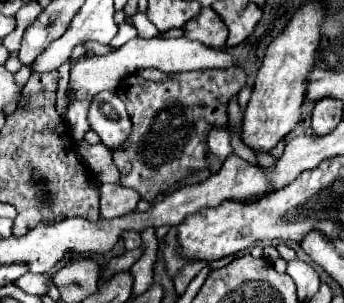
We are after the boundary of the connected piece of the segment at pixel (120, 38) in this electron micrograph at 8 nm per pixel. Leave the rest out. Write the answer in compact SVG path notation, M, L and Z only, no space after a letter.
M122 24L120 26L120 30L118 30L118 36L108 44L110 48L120 48L122 44L126 44L128 40L132 40L136 36L136 28L132 28L132 26L128 26L128 24Z

